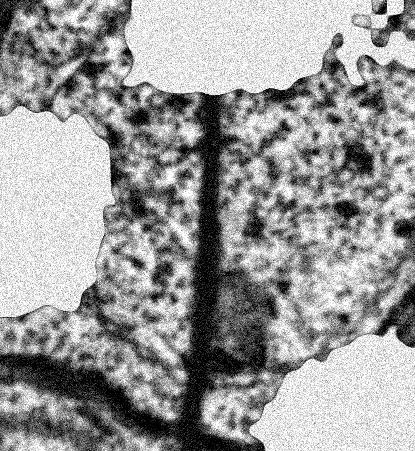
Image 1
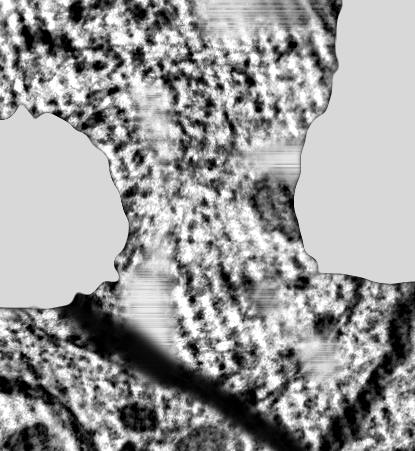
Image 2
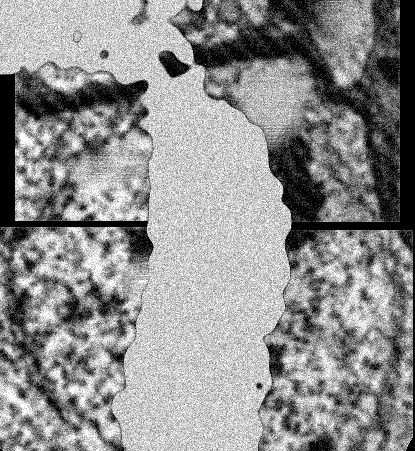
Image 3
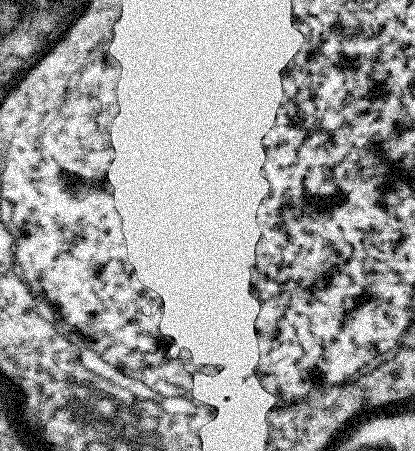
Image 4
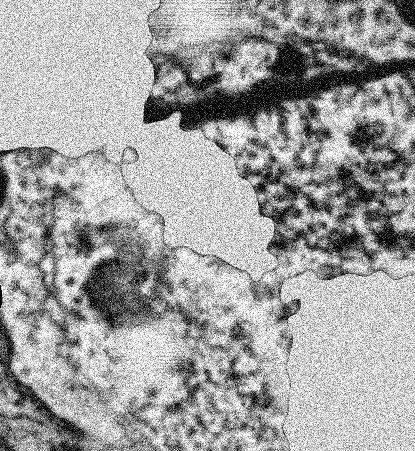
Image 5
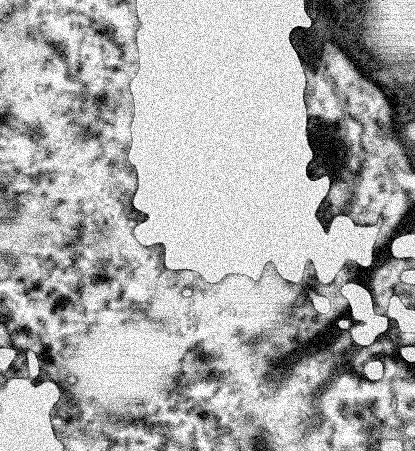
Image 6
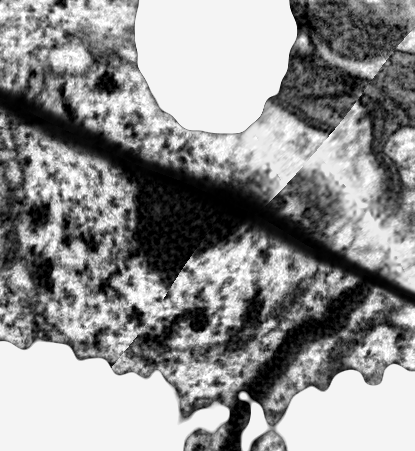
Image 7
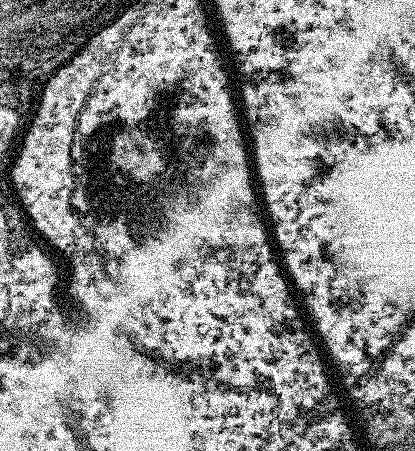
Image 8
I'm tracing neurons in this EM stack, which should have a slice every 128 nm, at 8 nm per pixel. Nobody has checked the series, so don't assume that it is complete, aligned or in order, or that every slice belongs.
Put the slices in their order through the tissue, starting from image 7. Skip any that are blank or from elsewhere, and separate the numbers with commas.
7, 3, 6, 8, 1, 2, 5, 4

